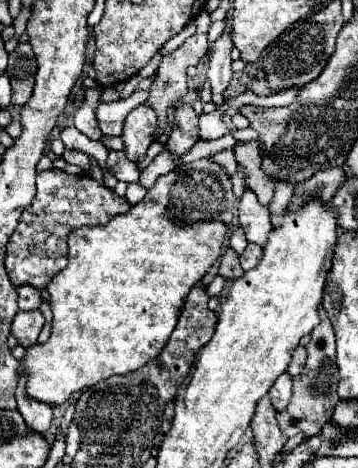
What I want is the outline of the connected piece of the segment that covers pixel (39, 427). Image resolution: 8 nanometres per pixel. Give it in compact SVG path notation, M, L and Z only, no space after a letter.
M22 373L20 375L20 381L18 381L18 387L16 387L16 401L18 401L18 411L20 415L24 417L26 425L32 429L32 431L38 431L38 433L46 433L50 429L50 423L52 423L52 405L48 403L38 403L36 399L30 399L24 391L24 385L26 385L26 375Z

